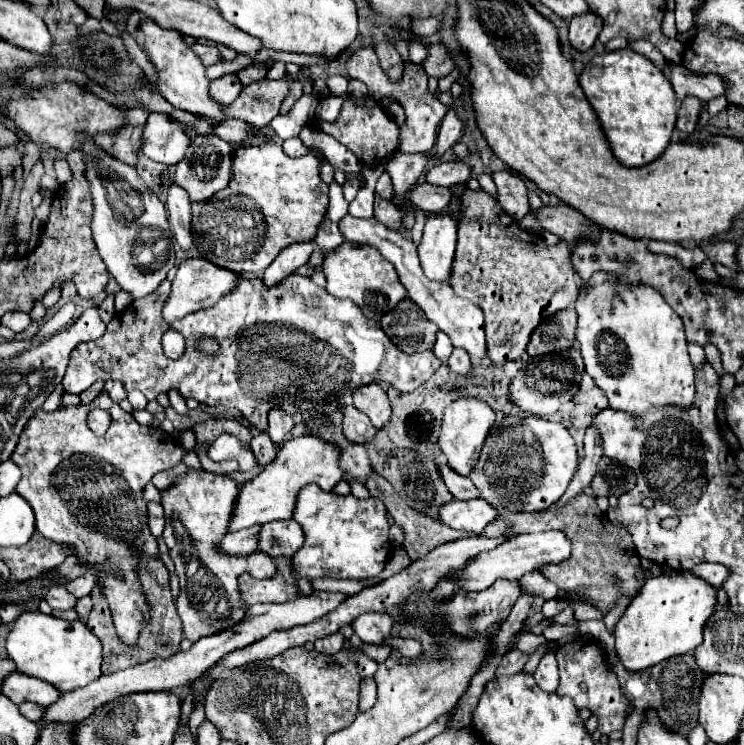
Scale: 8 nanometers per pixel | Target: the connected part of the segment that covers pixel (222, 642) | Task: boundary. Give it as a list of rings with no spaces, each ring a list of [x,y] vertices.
[[[313,591],[313,595],[309,597],[297,597],[293,601],[285,601],[285,603],[261,603],[261,605],[253,605],[249,607],[249,615],[245,615],[245,619],[233,627],[227,627],[225,631],[217,633],[217,635],[209,635],[205,639],[199,639],[191,645],[189,651],[179,651],[167,659],[151,659],[147,663],[123,669],[123,671],[115,671],[109,675],[101,675],[97,681],[63,693],[61,699],[57,699],[57,703],[49,705],[41,725],[45,723],[67,723],[67,721],[83,721],[87,719],[99,705],[105,705],[109,701],[115,701],[117,697],[123,695],[131,695],[131,693],[145,693],[145,691],[171,691],[175,687],[181,687],[185,683],[191,683],[193,679],[197,679],[207,667],[211,667],[213,663],[217,663],[225,653],[231,653],[235,649],[247,647],[251,643],[255,643],[257,639],[267,637],[271,631],[287,631],[289,627],[299,627],[305,623],[311,623],[315,619],[321,619],[323,615],[327,615],[329,611],[333,611],[337,607],[337,603],[341,603],[341,599],[345,599],[343,593],[331,593],[331,591]]]

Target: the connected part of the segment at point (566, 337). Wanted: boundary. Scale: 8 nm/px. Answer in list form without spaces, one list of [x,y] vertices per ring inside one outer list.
[[[575,309],[557,311],[549,319],[543,319],[539,327],[533,331],[527,353],[531,357],[569,349],[575,345],[575,327],[577,327],[577,313]]]

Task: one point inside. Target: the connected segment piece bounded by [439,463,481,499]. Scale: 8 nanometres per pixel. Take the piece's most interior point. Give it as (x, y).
(461, 487)

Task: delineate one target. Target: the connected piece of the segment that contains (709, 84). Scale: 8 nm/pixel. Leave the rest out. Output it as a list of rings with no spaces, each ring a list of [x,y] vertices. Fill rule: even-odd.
[[[671,65],[669,69],[669,81],[675,89],[677,95],[677,109],[685,95],[697,95],[703,103],[725,95],[725,79],[721,75],[701,75],[701,73],[691,73],[683,65]]]

